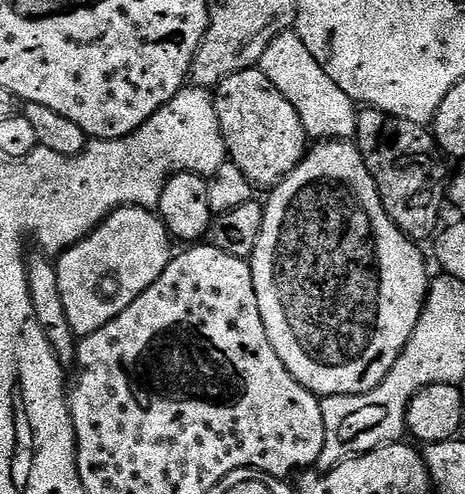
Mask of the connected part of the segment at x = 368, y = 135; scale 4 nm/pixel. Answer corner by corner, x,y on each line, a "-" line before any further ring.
365,107
356,117
354,143
366,162
366,170
370,170
374,178
386,214
395,222
398,230
410,240
431,241
437,231
436,223
440,220
440,211
443,210
444,204
446,208
446,176
444,180
446,160
438,151
435,135
423,124
399,120
398,117
386,114
377,108

